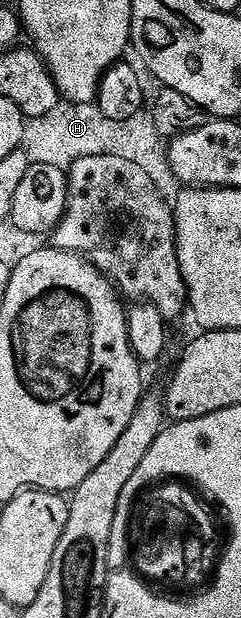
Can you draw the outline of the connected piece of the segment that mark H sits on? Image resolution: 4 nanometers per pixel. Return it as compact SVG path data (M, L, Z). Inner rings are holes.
M61 101L60 105L55 106L53 111L46 112L46 116L29 118L24 123L24 145L22 149L28 154L29 160L33 164L50 164L61 168L70 168L82 156L122 156L122 160L130 160L150 176L150 180L156 182L156 189L164 195L165 198L175 199L182 183L176 179L176 176L170 168L168 159L169 143L166 138L159 134L158 126L155 123L155 116L152 112L142 112L138 116L130 116L130 120L110 120L106 112L95 102L86 104L74 104L73 102Z

